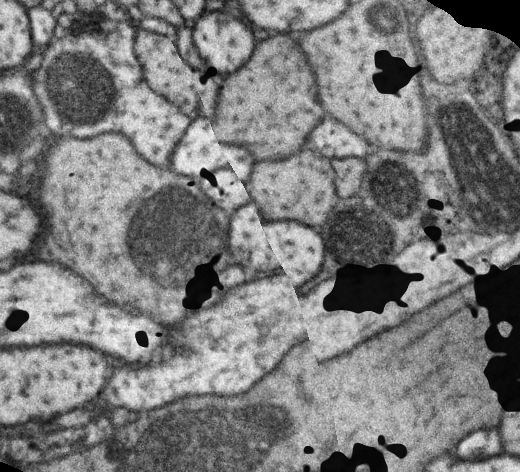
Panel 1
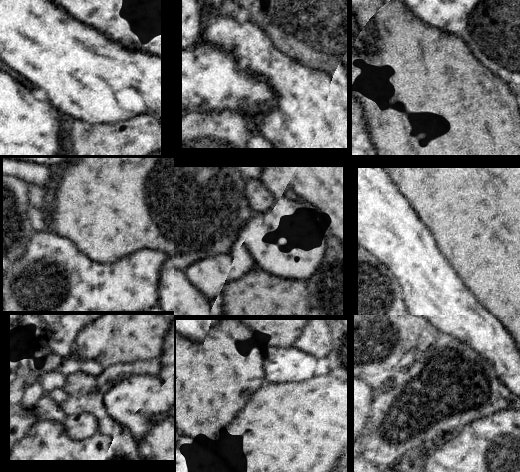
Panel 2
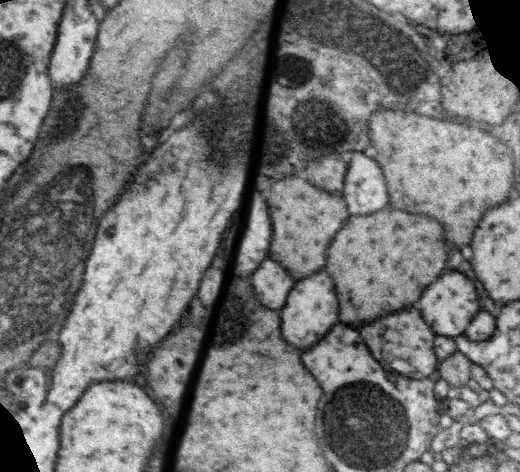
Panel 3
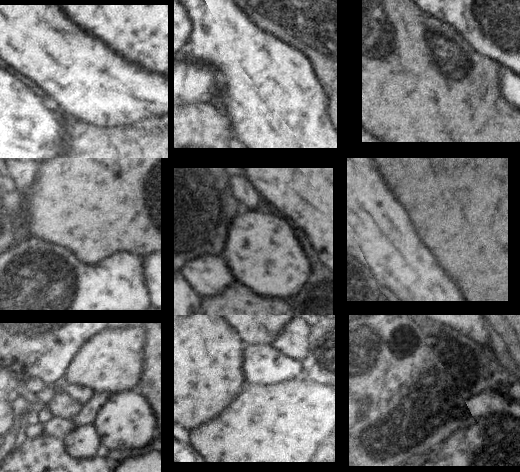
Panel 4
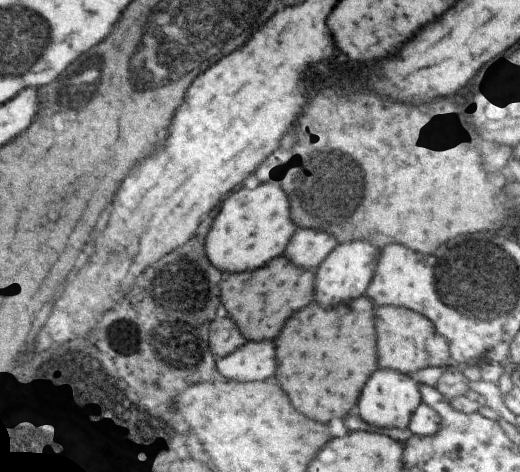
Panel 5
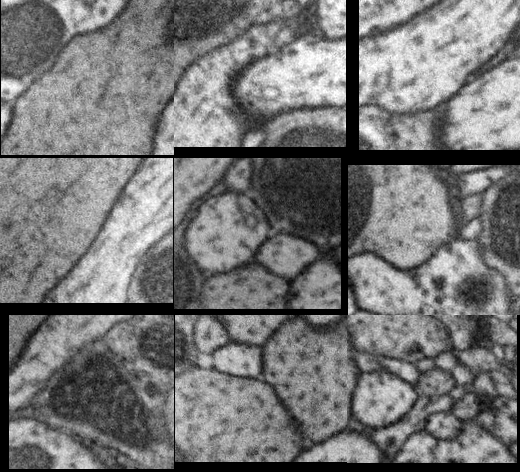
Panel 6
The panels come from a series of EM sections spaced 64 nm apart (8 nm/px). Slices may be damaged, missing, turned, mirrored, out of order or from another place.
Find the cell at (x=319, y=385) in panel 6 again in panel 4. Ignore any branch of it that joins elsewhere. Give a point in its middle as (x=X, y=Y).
(x=193, y=363)

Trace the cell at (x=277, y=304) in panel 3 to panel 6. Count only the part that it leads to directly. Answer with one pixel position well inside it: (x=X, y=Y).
(x=287, y=256)

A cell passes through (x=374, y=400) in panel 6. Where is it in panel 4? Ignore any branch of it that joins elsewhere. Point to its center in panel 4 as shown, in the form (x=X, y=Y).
(x=126, y=421)

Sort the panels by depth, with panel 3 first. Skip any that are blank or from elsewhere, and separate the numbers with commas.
3, 5, 4, 1, 2, 6

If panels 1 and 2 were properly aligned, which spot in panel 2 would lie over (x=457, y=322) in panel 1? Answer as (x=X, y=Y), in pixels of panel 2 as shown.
(x=482, y=257)

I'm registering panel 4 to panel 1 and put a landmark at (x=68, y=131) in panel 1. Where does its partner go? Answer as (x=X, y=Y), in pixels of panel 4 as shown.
(x=46, y=244)

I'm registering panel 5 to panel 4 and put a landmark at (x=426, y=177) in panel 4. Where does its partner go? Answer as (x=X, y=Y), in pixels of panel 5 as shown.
(x=74, y=203)

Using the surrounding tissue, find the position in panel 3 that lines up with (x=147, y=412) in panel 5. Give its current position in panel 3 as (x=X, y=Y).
(x=381, y=70)

